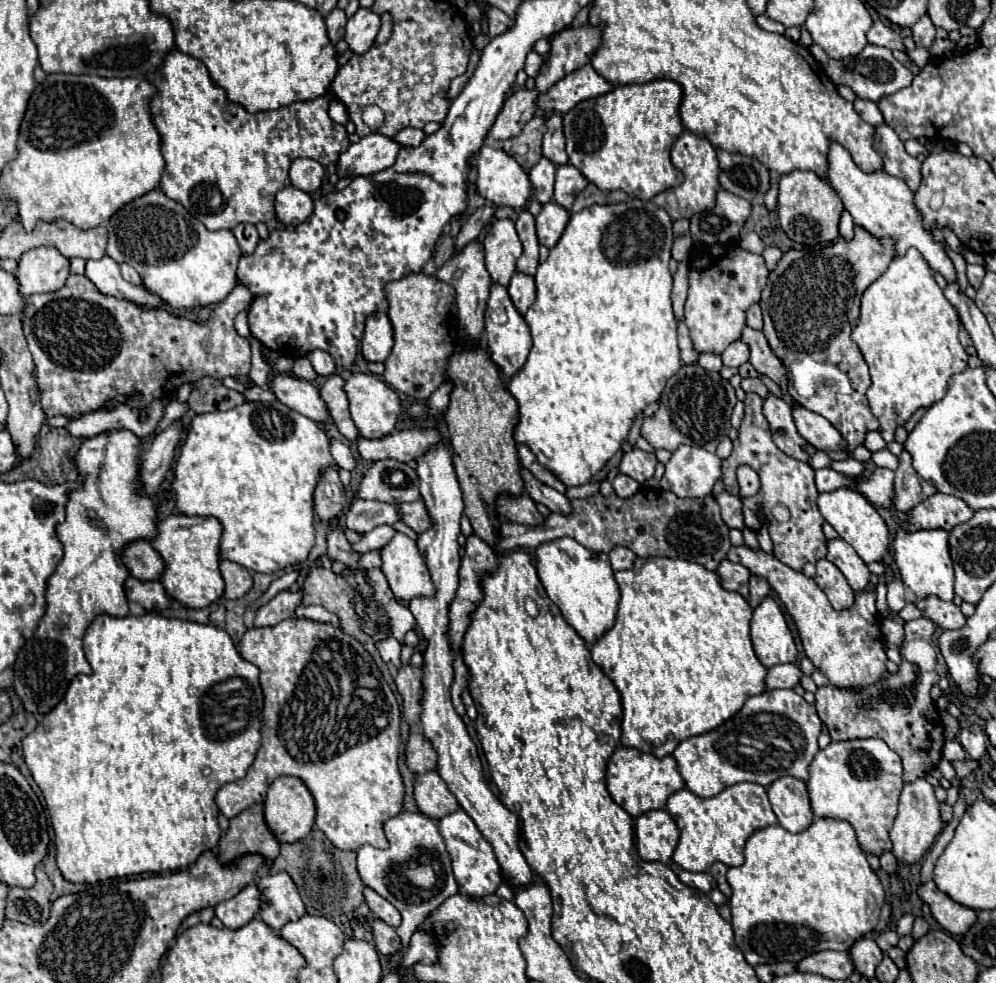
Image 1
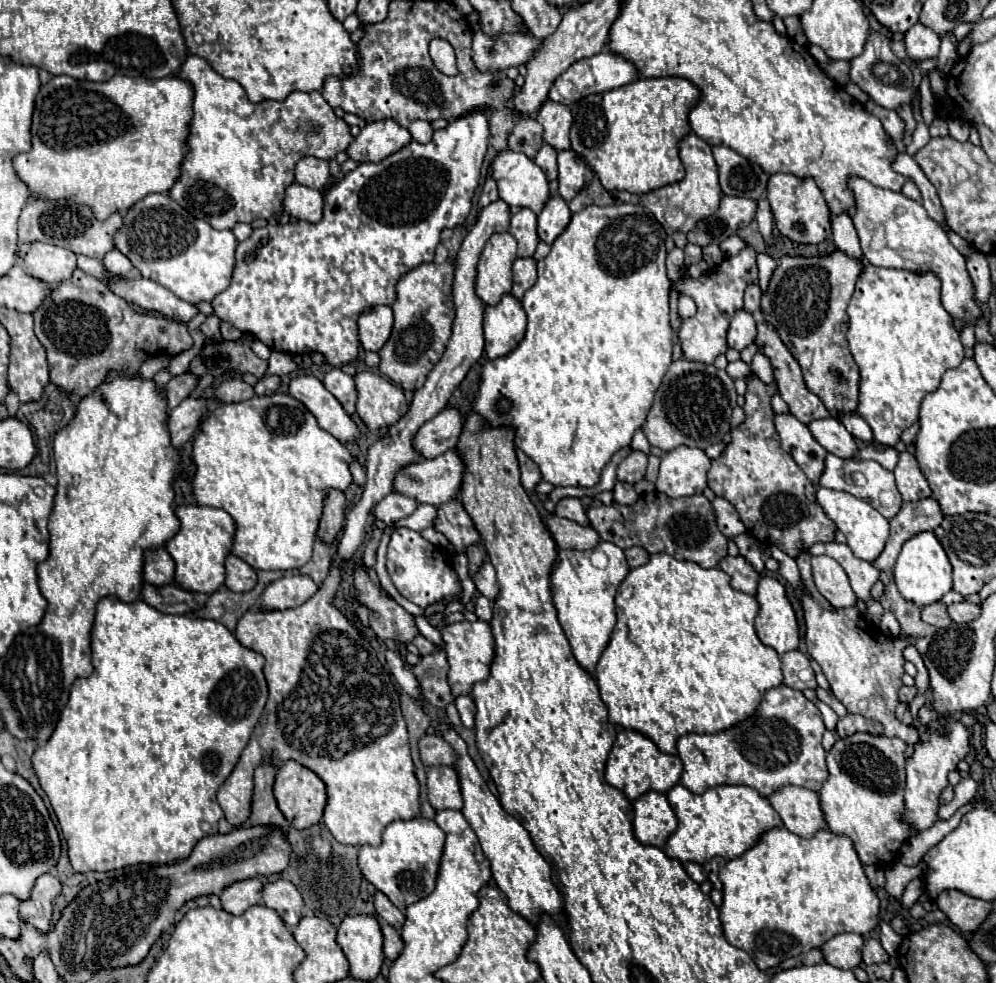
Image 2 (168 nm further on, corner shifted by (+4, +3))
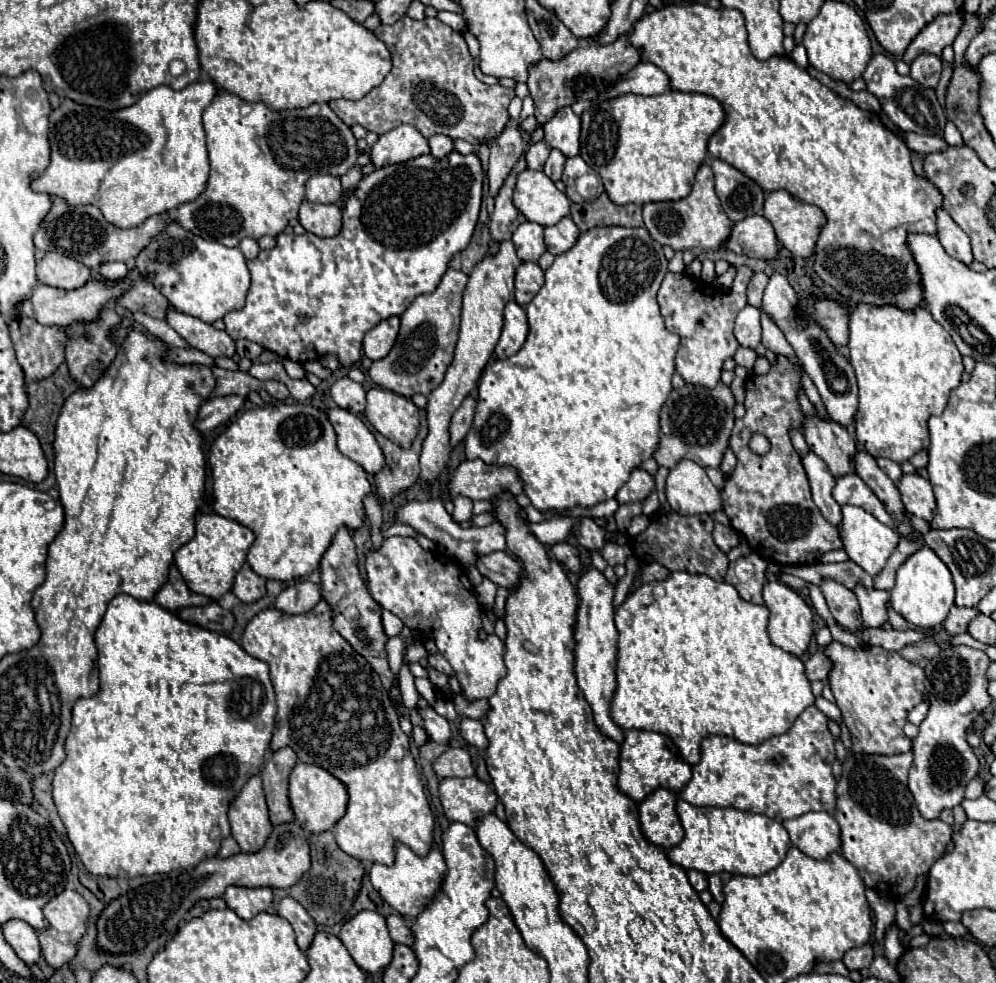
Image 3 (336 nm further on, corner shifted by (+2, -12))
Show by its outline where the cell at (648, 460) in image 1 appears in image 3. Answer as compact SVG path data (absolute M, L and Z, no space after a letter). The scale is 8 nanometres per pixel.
M634 469L628 477L628 481L620 487L620 491L616 493L616 501L618 503L632 503L632 501L644 501L650 491L654 487L654 479L642 471L642 469Z

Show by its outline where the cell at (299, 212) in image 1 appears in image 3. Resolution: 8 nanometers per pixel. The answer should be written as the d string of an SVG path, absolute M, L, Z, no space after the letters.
M304 201L300 205L298 219L306 231L318 237L334 237L342 227L342 211L336 205Z

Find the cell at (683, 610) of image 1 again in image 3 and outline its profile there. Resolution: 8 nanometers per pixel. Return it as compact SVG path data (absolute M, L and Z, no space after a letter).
M674 571L664 581L656 583L644 583L634 593L626 597L626 601L616 609L616 629L618 629L618 663L616 663L616 691L614 699L610 703L610 717L620 729L642 729L642 731L654 731L668 735L668 739L674 743L674 747L682 753L682 759L688 765L696 765L700 761L700 743L708 735L726 735L740 743L758 745L772 735L780 735L790 729L794 719L814 703L814 695L810 691L810 683L804 675L804 665L798 657L782 651L780 647L770 645L768 633L768 609L764 605L754 605L744 601L738 591L724 583L714 581L708 575L690 575L686 571Z

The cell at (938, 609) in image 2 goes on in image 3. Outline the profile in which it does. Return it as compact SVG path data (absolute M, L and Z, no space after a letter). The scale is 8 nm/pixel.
M954 605L954 607L950 609L946 621L942 623L942 627L944 627L944 631L948 631L950 635L964 633L966 627L968 627L968 623L970 623L970 619L976 617L976 615L978 615L976 609L966 609L966 607L956 607L956 605Z

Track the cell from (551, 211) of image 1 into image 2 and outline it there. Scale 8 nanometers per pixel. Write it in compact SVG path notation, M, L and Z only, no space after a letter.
M552 196L544 210L538 214L538 236L546 244L552 244L568 226L572 214L562 196Z

